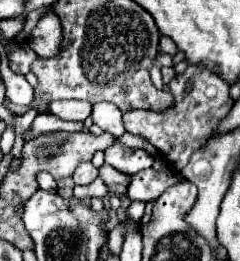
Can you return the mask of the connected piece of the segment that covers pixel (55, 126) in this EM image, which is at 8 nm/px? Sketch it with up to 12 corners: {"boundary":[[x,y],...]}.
{"boundary":[[38,114],[24,140],[60,130],[76,132],[82,122],[64,122],[54,114]]}

